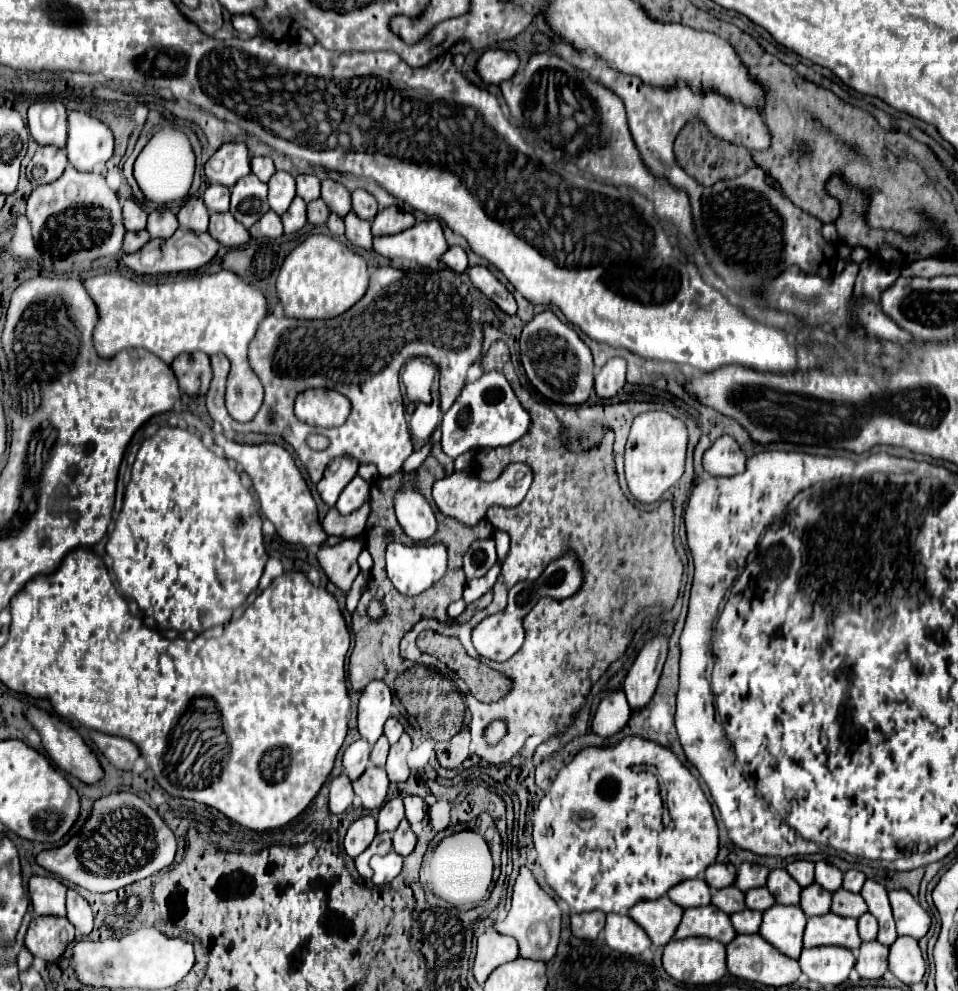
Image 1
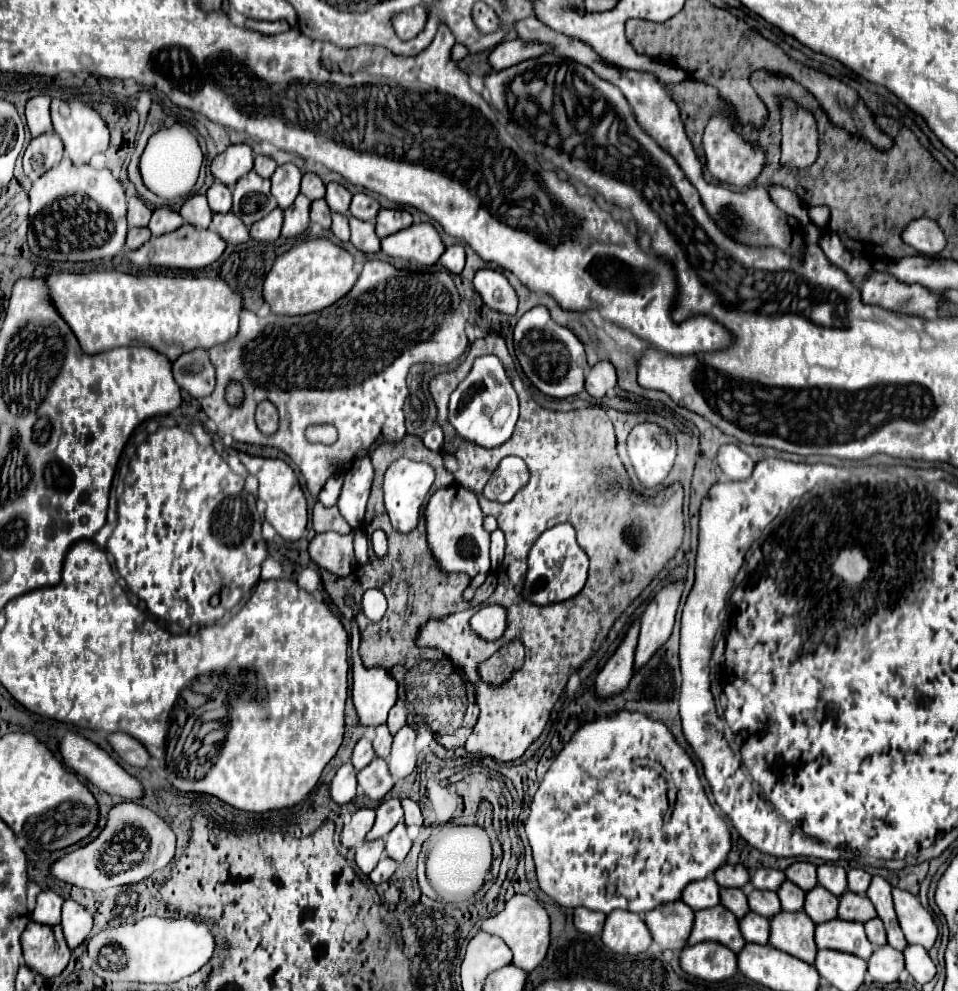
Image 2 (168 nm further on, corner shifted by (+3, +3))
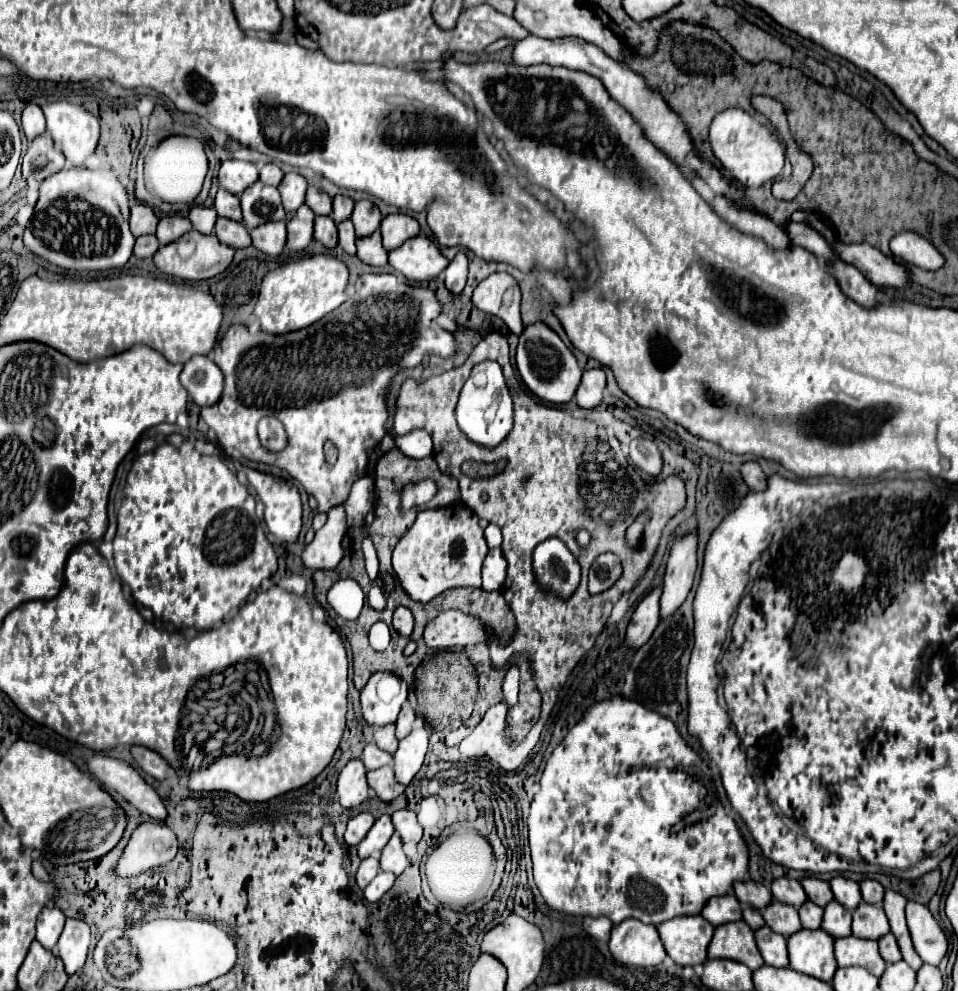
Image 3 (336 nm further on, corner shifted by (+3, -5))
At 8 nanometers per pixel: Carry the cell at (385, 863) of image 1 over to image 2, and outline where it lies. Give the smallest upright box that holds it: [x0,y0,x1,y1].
[369,857,397,885]

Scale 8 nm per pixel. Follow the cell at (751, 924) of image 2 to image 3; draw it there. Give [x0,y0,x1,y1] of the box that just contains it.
[755,927,789,967]

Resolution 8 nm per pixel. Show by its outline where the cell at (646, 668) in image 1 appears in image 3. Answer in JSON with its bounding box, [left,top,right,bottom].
[659,533,697,619]

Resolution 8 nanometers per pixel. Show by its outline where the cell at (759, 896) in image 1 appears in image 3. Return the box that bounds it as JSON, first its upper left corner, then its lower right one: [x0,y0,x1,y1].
[761,901,801,937]

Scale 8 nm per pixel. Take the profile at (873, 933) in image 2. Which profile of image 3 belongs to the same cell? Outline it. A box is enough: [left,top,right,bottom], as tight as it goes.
[879,933,901,963]

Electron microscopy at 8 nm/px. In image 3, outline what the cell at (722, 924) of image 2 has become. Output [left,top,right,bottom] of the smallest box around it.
[707,921,763,971]

